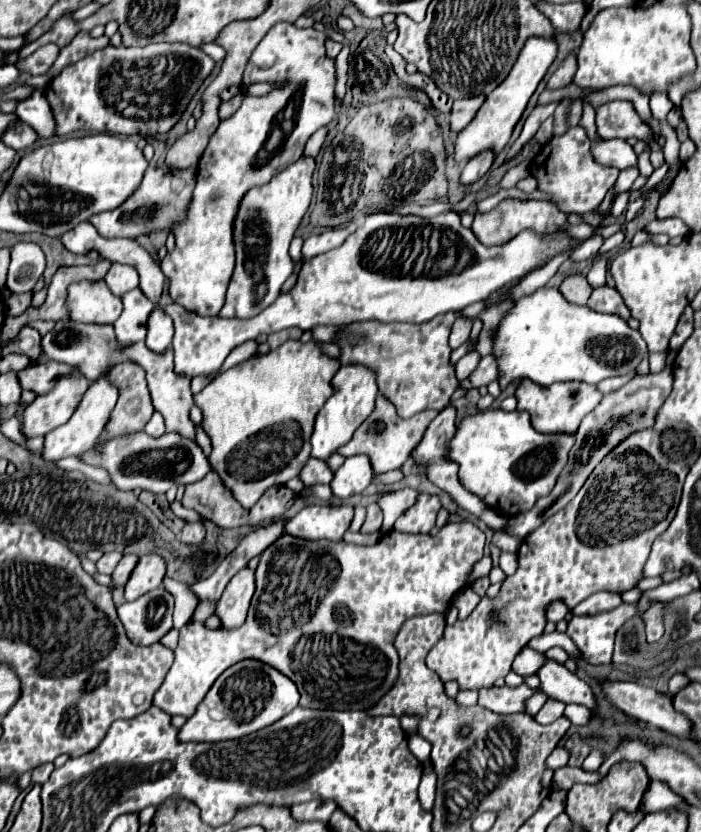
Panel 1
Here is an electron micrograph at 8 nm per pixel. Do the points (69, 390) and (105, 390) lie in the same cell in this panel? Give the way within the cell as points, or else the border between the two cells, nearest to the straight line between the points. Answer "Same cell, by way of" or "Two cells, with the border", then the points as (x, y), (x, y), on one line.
Two cells, with the border (45, 437), (46, 434), (53, 432), (56, 428), (70, 420), (76, 408), (82, 403), (91, 381)

